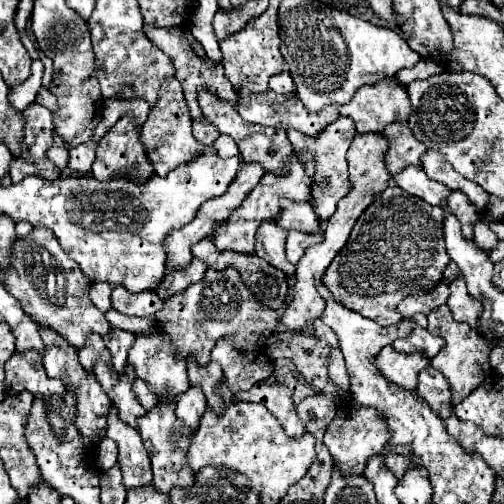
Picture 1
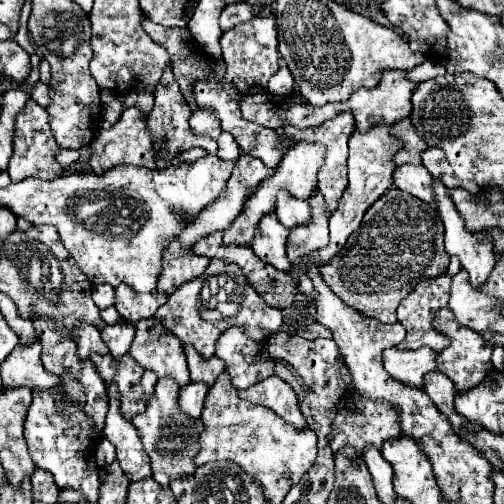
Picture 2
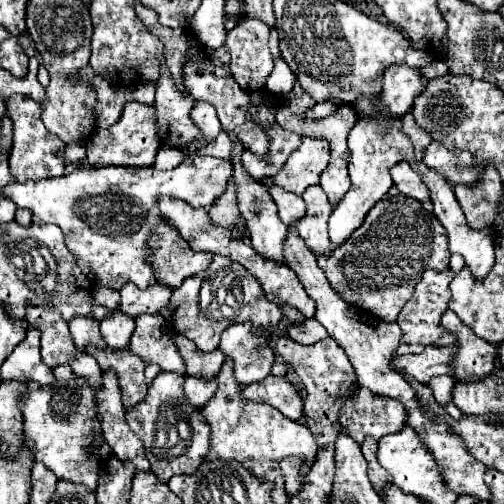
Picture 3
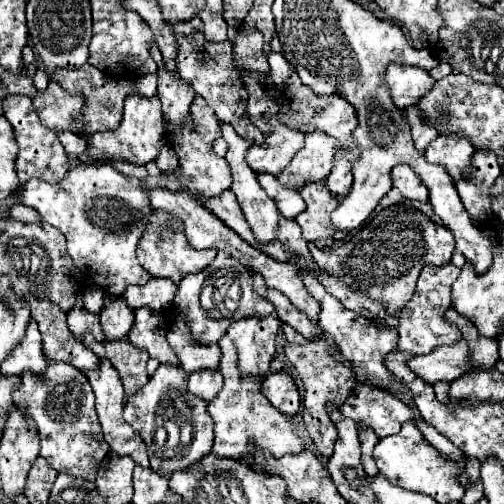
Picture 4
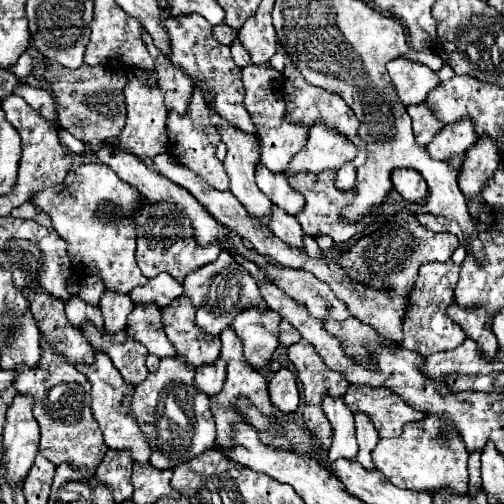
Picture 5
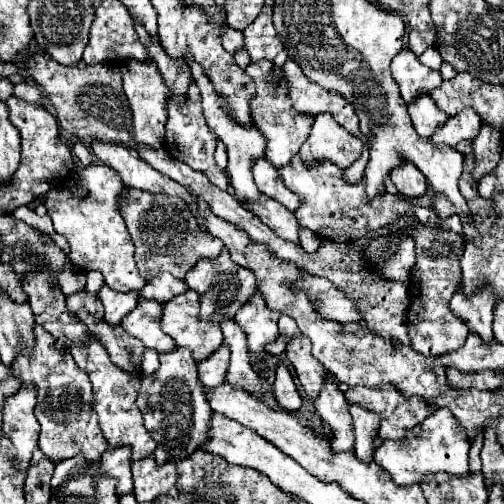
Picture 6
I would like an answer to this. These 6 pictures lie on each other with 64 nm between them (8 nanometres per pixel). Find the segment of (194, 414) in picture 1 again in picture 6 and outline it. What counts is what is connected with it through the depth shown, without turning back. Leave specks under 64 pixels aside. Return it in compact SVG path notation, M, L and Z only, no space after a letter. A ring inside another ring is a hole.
M222 346L208 356L208 360L198 362L198 378L206 388L216 388L224 382L224 372L228 370L228 346Z

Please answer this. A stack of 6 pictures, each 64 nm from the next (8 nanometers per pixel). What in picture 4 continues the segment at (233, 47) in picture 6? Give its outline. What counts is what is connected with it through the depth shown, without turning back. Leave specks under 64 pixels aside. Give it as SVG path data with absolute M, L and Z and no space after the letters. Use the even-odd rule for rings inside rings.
M200 12L198 14L200 18L202 18L202 22L204 22L204 32L206 32L206 38L208 40L212 40L212 42L224 42L224 40L228 40L228 36L226 36L226 32L228 32L228 24L224 22L224 18L222 16L210 16L208 12Z

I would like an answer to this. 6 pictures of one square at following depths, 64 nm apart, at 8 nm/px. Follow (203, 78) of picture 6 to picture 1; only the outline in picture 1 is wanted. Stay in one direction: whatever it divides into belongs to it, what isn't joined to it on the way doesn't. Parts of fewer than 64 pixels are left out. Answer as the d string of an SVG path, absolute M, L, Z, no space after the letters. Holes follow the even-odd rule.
M266 220L260 224L256 232L256 256L264 258L268 264L280 268L284 274L294 274L294 264L286 260L284 254L284 240L288 236L288 230L280 228L276 220Z

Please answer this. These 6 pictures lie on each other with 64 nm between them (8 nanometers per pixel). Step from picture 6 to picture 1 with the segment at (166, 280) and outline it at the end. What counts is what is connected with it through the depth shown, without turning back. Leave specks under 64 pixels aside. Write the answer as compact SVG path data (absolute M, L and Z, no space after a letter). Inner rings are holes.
M116 286L112 290L112 308L126 316L154 316L162 308L164 300L160 300L154 292L132 294L124 286Z

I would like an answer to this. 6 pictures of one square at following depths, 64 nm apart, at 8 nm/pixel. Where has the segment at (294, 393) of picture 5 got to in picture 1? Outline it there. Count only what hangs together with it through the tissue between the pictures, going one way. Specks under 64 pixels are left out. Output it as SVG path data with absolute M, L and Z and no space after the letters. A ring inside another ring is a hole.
M278 382L256 383L248 391L240 391L235 394L240 401L262 403L284 426L288 436L302 436L306 432L304 422L296 414L296 406L292 402L292 392L278 384Z

